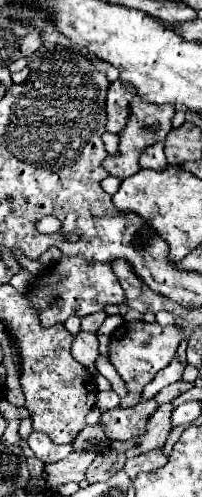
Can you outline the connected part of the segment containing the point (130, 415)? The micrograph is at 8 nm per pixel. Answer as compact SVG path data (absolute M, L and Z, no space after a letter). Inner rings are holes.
M139 402L133 408L113 408L101 414L101 424L111 440L131 440L147 430L151 414L157 410L157 402Z

